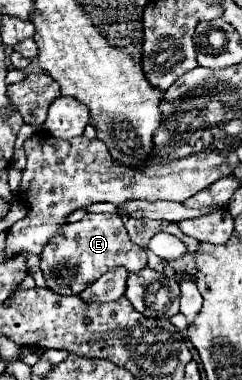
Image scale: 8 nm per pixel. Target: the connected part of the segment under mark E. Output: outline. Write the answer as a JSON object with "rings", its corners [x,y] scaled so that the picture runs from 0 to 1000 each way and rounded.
{"rings":[[[360,563],[343,579],[269,595],[169,663],[169,711],[194,758],[236,774],[326,774],[368,742],[475,700],[525,705],[533,721],[574,721],[607,700],[607,668],[533,632],[492,563]]]}

